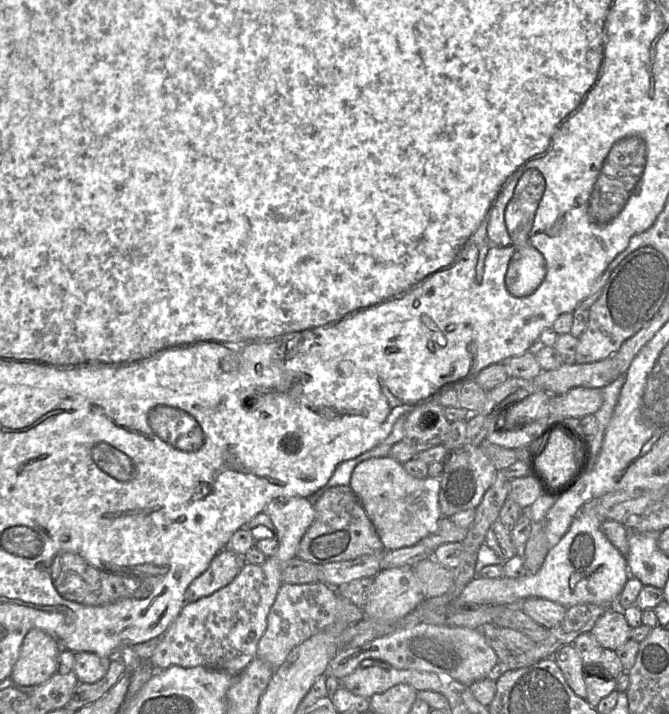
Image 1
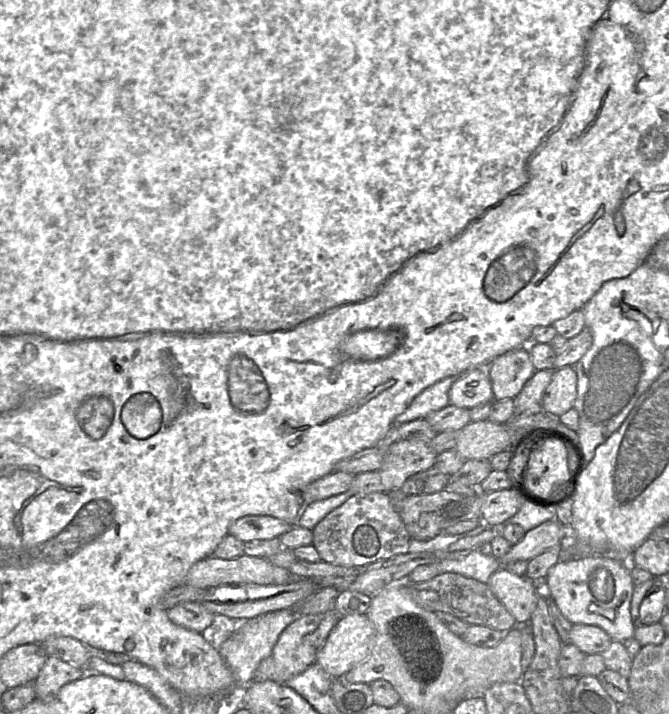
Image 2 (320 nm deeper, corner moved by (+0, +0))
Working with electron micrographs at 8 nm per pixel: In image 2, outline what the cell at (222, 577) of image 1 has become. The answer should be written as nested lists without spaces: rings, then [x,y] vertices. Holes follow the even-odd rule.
[[[199,601],[183,602],[167,610],[171,622],[194,632],[203,633],[211,627],[215,614]]]

